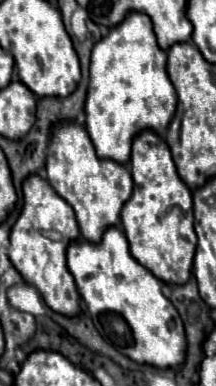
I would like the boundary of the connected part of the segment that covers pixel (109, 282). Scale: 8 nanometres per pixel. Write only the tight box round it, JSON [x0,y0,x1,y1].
[68,229,186,369]

